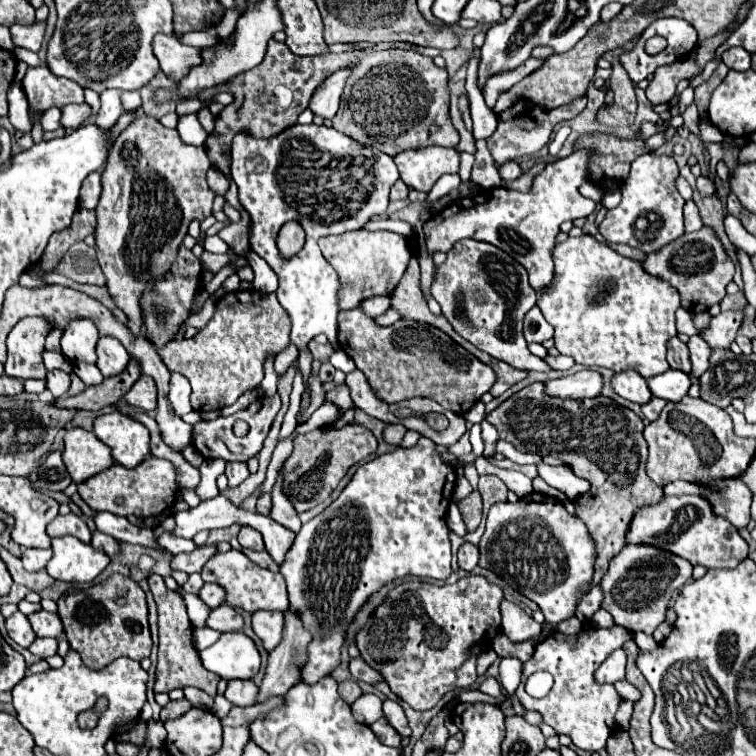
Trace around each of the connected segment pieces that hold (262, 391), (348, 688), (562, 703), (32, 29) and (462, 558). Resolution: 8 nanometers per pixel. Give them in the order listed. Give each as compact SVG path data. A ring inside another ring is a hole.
M268 355L264 361L264 379L258 387L258 393L261 396L272 396L272 393L277 393L277 385L278 375L274 371L274 355Z
M348 679L348 681L340 683L340 697L344 697L344 701L354 703L360 695L362 695L362 689L358 687L358 683L354 679Z
M584 623L584 631L578 635L548 635L548 639L536 647L536 653L522 665L522 681L515 691L518 701L528 711L540 713L544 723L548 723L556 735L568 735L576 747L584 751L602 751L606 747L608 735L614 731L614 713L618 711L622 699L614 685L598 683L594 679L594 671L614 649L622 647L630 637L632 635L618 625L610 629L598 629L590 623ZM532 671L548 671L554 677L554 687L544 699L532 699L524 691L524 683Z
M34 23L34 25L12 25L10 27L10 35L16 47L22 49L30 49L30 51L38 51L42 37L44 37L44 27L46 23Z
M464 543L460 547L460 551L458 551L458 565L460 565L460 569L472 571L472 567L478 565L478 557L480 557L478 547L472 545L472 543Z

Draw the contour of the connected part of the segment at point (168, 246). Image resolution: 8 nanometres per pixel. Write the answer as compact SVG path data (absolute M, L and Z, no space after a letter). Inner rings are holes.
M140 115L128 125L114 141L112 151L108 155L106 169L102 173L102 195L96 207L96 249L98 261L106 275L106 287L112 295L118 309L124 311L128 323L124 323L134 337L142 335L140 323L140 293L152 285L154 277L170 271L172 261L176 259L178 247L188 231L190 221L206 219L212 215L212 203L216 193L206 183L206 173L210 169L208 155L204 147L188 145L180 139L176 129L164 127L158 119Z

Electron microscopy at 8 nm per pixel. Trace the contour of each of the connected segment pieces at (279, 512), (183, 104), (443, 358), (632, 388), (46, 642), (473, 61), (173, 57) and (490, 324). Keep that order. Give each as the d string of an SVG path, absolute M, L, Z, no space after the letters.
M284 467L278 469L278 479L276 479L274 489L272 489L272 511L270 511L270 517L274 521L278 521L280 525L284 525L286 529L298 533L302 523L298 519L298 513L296 513L294 505L290 503L290 499L282 491L282 481L284 481Z
M193 98L187 101L180 100L176 105L176 113L178 118L180 118L186 114L197 113L197 111L203 107L204 103L202 103L198 98Z
M360 307L350 309L350 311L340 311L340 315L338 315L338 343L340 343L342 351L346 351L354 359L356 367L366 373L372 389L386 403L400 403L404 399L422 395L422 397L432 397L444 409L464 415L484 393L490 391L490 387L496 381L496 373L492 371L492 367L484 365L472 353L464 351L446 333L442 333L440 329L430 327L426 323L412 321L412 319L400 319L392 327L380 327Z
M620 371L614 373L612 377L612 389L614 393L618 393L620 397L644 405L652 399L652 393L648 389L648 383L644 377L640 377L636 371Z
M36 639L30 647L28 647L34 655L38 655L40 659L54 655L58 651L58 639Z
M472 53L468 61L468 77L466 77L466 91L470 97L470 115L472 115L472 133L474 139L488 139L496 127L496 115L492 109L486 107L482 93L476 89L476 71L478 71L478 57Z
M176 35L158 37L154 41L154 55L160 63L162 73L176 83L180 83L192 67L198 67L202 63L200 53L200 47L184 45Z
M458 241L448 251L446 263L438 267L438 277L432 281L430 291L454 331L474 347L480 347L480 351L516 369L550 371L546 361L528 351L522 335L522 319L536 305L536 291L528 283L526 269L504 251L482 241Z

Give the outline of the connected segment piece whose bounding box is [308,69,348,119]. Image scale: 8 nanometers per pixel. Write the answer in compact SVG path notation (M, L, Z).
M340 69L334 75L330 75L312 95L310 99L310 111L322 119L332 119L340 105L340 95L344 81L348 79L348 69Z

